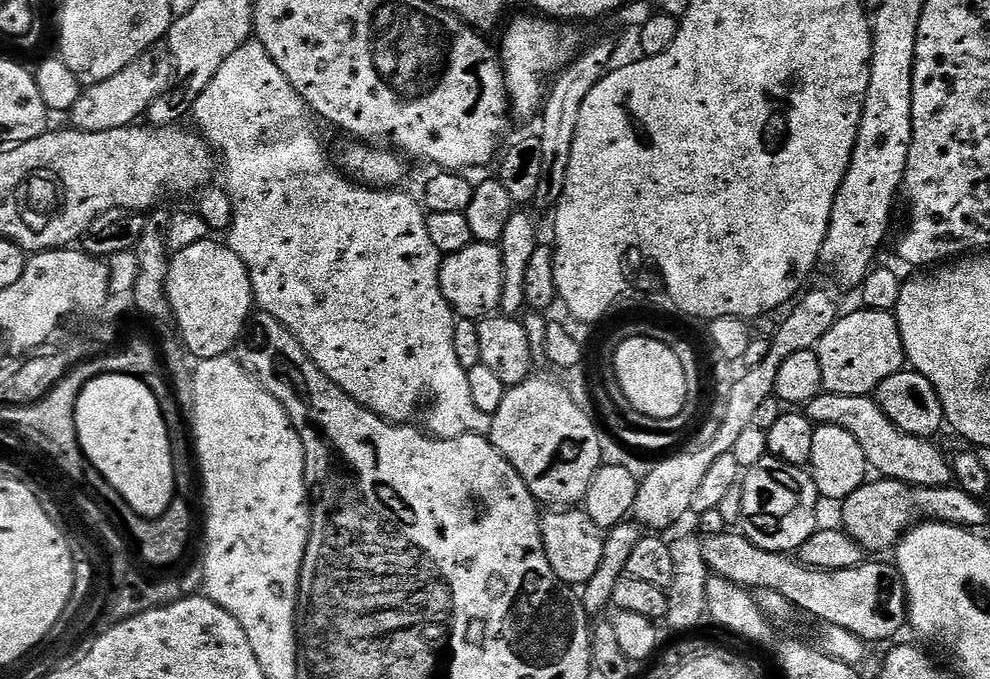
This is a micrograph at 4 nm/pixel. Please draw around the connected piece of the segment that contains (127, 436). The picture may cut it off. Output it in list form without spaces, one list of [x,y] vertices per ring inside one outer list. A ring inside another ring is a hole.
[[[110,374],[94,378],[76,399],[76,425],[80,449],[84,458],[91,464],[95,475],[100,476],[132,509],[145,520],[159,520],[169,511],[172,499],[176,496],[177,461],[172,459],[172,437],[168,435],[168,424],[162,418],[158,398],[144,384],[139,376]]]

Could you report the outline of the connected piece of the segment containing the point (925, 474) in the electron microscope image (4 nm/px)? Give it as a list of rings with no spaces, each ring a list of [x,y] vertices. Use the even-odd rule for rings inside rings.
[[[821,391],[806,405],[806,415],[813,425],[842,426],[847,430],[862,446],[869,469],[877,477],[897,480],[910,488],[947,488],[953,483],[949,457],[944,457],[931,439],[898,430],[872,396]]]

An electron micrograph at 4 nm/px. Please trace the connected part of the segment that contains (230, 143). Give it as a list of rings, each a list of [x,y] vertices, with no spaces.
[[[249,42],[243,44],[238,50],[234,50],[234,54],[230,54],[230,58],[226,58],[226,62],[222,62],[222,66],[218,66],[218,74],[214,74],[214,78],[210,78],[210,86],[206,86],[206,90],[202,90],[200,96],[195,97],[190,105],[190,116],[196,119],[196,125],[194,125],[195,131],[199,133],[205,144],[213,153],[216,152],[220,155],[220,164],[218,160],[218,172],[224,175],[224,181],[222,181],[222,187],[227,192],[229,200],[232,203],[233,214],[232,224],[229,225],[226,231],[226,243],[230,250],[234,250],[234,254],[238,254],[244,265],[248,267],[248,273],[251,278],[252,297],[255,305],[261,310],[272,317],[284,328],[290,330],[294,334],[297,342],[303,347],[304,352],[314,362],[320,370],[322,370],[332,382],[334,382],[339,388],[346,394],[350,394],[355,401],[357,401],[363,408],[371,410],[372,413],[378,414],[384,420],[389,420],[392,423],[407,423],[413,418],[413,414],[416,410],[416,406],[426,397],[428,394],[432,397],[432,409],[426,414],[426,424],[428,426],[427,431],[431,435],[435,436],[438,440],[449,440],[450,438],[462,438],[463,436],[488,436],[492,430],[492,417],[482,414],[482,410],[478,410],[478,406],[474,406],[474,398],[470,395],[470,378],[468,377],[468,369],[459,365],[458,358],[455,357],[454,351],[454,326],[456,321],[455,312],[446,302],[445,296],[440,290],[440,251],[434,246],[434,242],[430,239],[430,234],[426,231],[426,222],[424,217],[426,215],[425,209],[422,207],[421,201],[416,200],[412,196],[407,196],[406,193],[400,192],[401,190],[393,190],[391,188],[369,188],[367,184],[359,182],[353,182],[343,171],[332,172],[332,164],[328,161],[328,156],[324,153],[324,144],[315,136],[312,132],[292,132],[289,136],[280,136],[277,140],[268,140],[268,135],[271,132],[280,132],[283,128],[288,128],[291,124],[296,124],[303,118],[304,112],[306,113],[306,105],[303,100],[297,96],[294,86],[290,86],[290,82],[286,82],[286,74],[282,74],[282,70],[278,70],[278,66],[274,66],[274,62],[270,58],[270,54],[266,54],[266,50],[259,42]]]

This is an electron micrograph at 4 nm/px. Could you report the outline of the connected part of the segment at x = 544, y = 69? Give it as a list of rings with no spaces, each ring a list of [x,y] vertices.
[[[531,15],[516,16],[509,22],[500,48],[498,44],[498,59],[504,69],[504,88],[508,92],[511,111],[515,115],[517,112],[520,116],[535,117],[541,111],[546,96],[544,76],[551,77],[557,70],[571,64],[581,45],[579,34],[572,29],[575,27],[561,27],[551,18]]]

